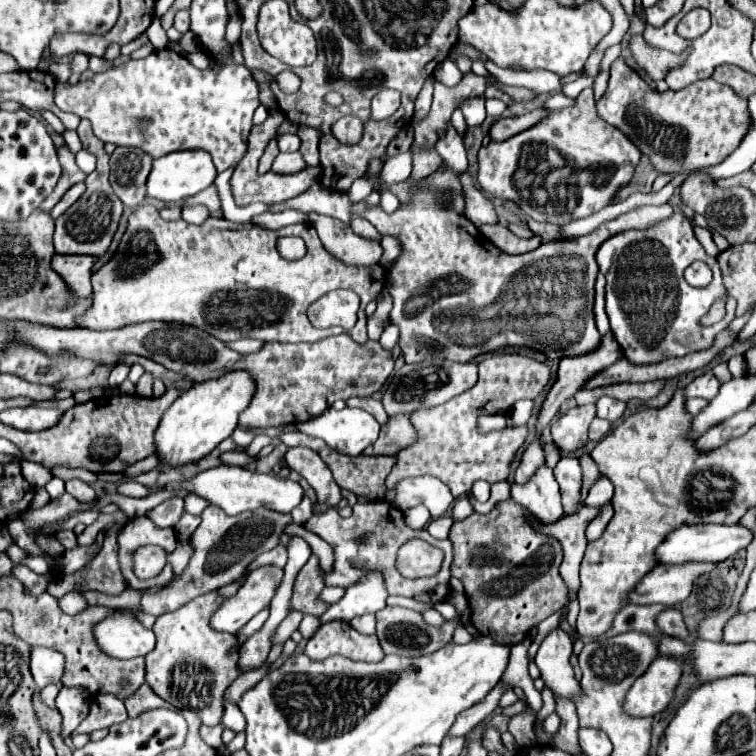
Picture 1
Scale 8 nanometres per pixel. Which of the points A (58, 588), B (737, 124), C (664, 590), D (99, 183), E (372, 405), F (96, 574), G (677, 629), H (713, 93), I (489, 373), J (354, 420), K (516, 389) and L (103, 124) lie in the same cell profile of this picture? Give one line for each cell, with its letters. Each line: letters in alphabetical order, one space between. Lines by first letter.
A F
B H
C
D
E
G
I K
J
L

